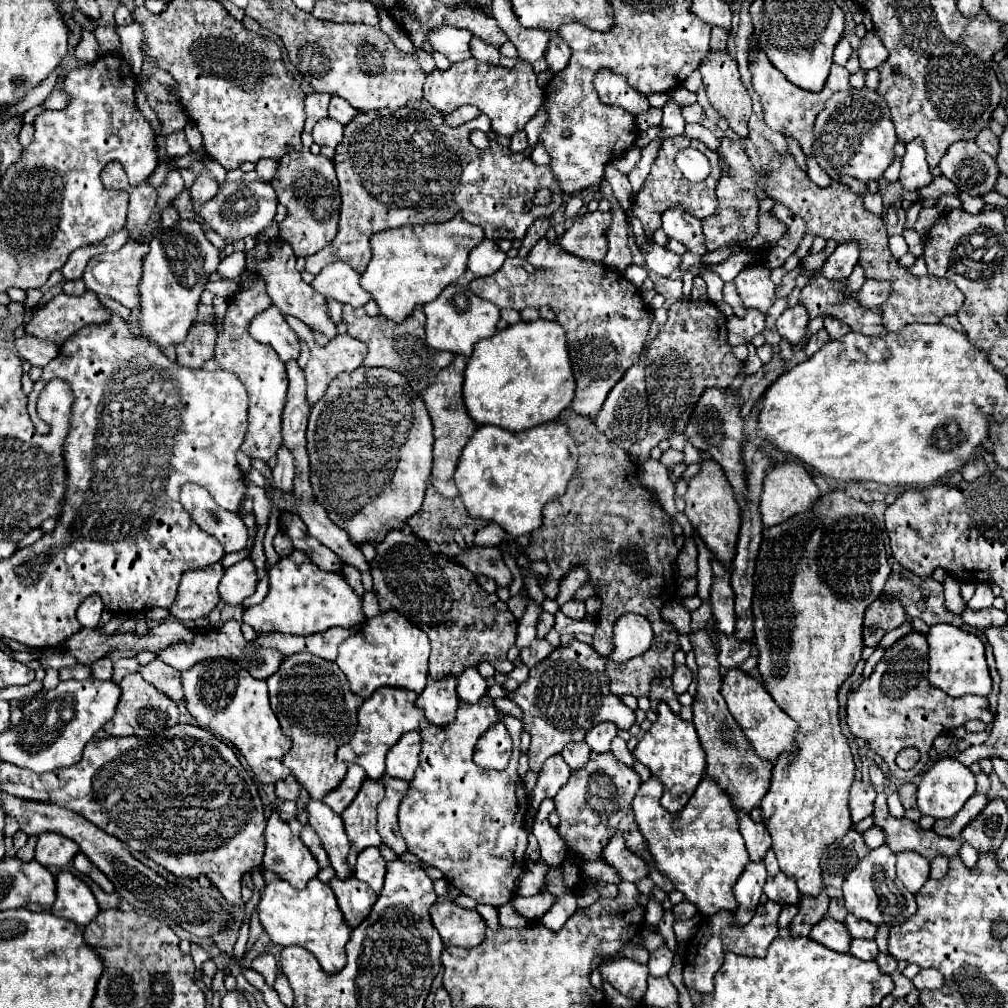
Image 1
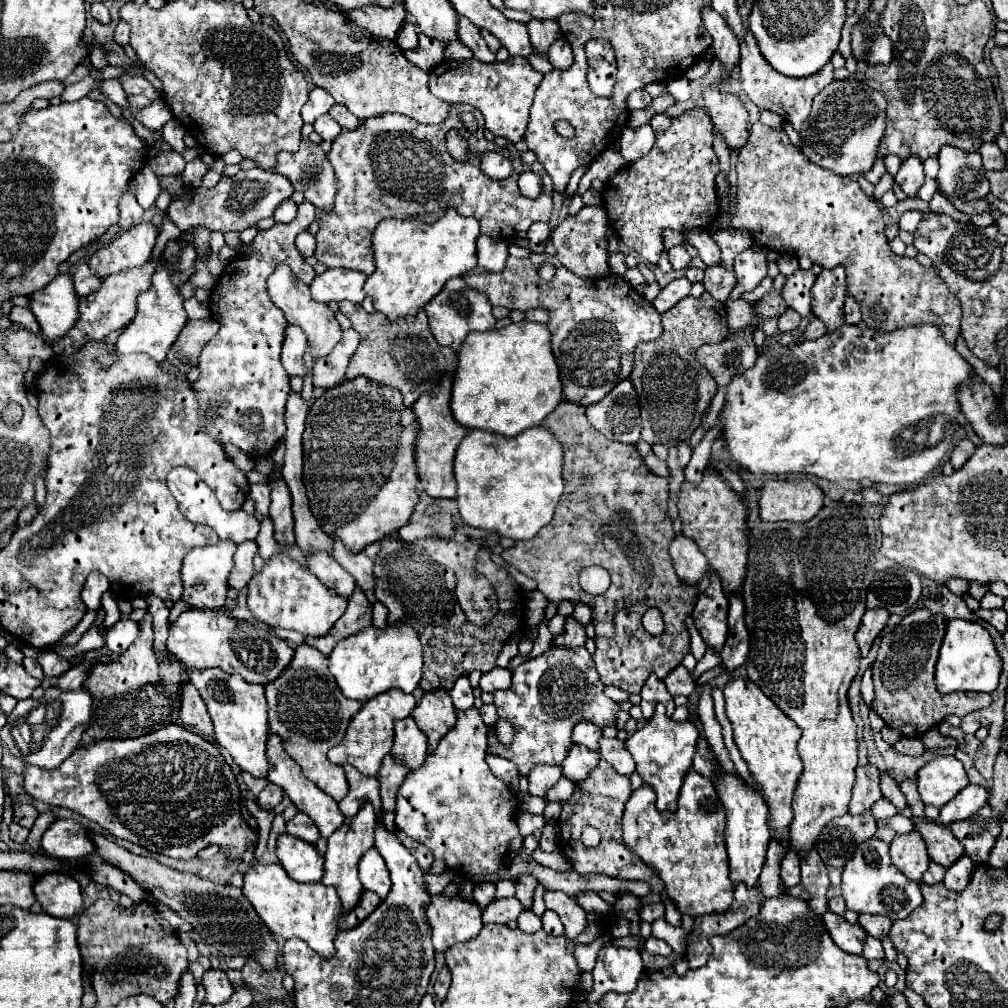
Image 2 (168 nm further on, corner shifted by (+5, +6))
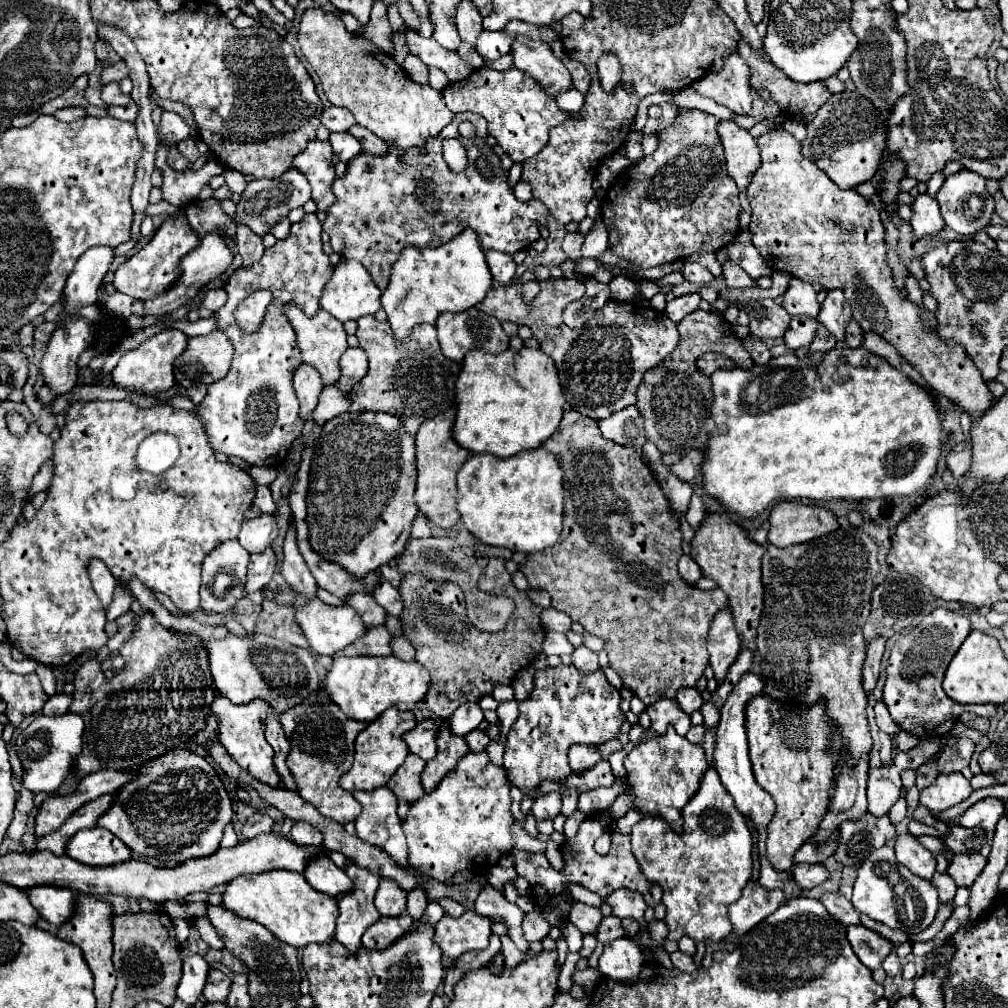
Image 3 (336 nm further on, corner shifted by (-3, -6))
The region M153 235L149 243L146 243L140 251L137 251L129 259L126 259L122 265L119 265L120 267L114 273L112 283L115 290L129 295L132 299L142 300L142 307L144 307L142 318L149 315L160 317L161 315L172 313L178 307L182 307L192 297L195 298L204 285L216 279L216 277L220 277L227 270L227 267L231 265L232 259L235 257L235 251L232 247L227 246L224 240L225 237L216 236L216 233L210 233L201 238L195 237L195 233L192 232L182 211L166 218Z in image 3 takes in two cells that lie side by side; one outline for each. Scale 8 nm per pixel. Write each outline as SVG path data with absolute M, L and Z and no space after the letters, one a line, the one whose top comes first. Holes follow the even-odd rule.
M182 211L166 218L153 235L149 243L146 243L140 251L126 259L122 265L120 264L114 273L112 284L115 290L129 295L135 300L152 299L159 293L164 293L166 289L171 288L173 282L180 275L179 261L181 257L197 247L201 241L201 238L195 237L195 233L192 232Z
M210 233L205 237L201 237L201 241L197 247L194 247L194 249L191 249L181 257L179 261L180 275L173 282L171 288L166 289L164 293L159 293L152 299L144 299L141 301L142 307L144 307L144 315L142 315L142 318L148 317L149 315L152 317L160 317L161 315L172 313L178 307L182 307L188 303L192 297L195 298L198 291L204 285L216 279L216 277L220 277L227 270L227 267L231 265L232 259L235 257L234 249L228 247L224 239L225 237L216 236L216 233Z

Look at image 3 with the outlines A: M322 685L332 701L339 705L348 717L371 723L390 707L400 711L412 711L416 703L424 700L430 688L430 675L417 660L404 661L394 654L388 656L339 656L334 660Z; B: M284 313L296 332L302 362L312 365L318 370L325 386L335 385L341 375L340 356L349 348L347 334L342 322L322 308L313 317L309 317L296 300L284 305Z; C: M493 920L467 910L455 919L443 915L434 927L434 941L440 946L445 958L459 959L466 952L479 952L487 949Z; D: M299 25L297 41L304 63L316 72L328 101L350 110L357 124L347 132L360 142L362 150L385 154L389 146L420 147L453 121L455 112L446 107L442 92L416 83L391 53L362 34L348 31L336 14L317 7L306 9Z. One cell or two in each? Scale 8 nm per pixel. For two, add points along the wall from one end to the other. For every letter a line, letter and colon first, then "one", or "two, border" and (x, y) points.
A: one
B: one
C: one
D: two, border (357, 124), (359, 123), (369, 129), (388, 146)

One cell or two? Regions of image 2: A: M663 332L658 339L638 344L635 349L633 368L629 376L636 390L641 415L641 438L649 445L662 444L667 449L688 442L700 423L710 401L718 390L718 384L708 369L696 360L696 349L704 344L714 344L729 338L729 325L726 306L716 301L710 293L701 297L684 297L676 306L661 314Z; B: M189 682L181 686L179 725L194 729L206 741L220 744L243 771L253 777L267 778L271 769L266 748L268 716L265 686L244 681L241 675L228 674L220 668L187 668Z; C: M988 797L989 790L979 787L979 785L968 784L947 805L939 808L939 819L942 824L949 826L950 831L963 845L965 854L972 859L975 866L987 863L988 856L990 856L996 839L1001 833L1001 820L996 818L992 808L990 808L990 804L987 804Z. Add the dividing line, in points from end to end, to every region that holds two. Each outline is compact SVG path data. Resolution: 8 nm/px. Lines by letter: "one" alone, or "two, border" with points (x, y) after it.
A: one
B: two, border (189, 682), (199, 693), (206, 707), (212, 723), (214, 741)
C: two, border (987, 804), (984, 804), (974, 814), (956, 820), (949, 826)

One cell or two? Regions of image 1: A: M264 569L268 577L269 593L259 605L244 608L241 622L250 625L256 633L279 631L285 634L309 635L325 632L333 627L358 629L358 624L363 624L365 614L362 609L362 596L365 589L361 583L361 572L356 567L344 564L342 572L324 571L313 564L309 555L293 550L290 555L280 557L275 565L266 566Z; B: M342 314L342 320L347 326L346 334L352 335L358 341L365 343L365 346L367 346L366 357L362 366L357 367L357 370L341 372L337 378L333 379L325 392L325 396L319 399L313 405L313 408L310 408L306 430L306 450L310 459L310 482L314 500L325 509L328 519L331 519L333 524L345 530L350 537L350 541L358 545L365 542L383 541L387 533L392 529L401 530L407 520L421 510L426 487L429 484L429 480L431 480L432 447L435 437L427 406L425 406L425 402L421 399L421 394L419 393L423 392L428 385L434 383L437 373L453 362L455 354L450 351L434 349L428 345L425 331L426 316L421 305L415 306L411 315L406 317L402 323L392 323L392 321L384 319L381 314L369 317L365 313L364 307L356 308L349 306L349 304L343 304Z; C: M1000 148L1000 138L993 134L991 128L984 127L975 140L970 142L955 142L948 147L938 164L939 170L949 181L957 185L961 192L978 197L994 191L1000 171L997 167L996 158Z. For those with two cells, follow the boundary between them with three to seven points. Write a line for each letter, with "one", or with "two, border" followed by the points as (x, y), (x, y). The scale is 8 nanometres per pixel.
A: two, border (342, 572), (341, 574), (346, 582), (361, 596)
B: two, border (362, 366), (384, 366), (392, 370), (398, 370), (418, 393)
C: two, border (975, 140), (974, 142), (977, 145), (995, 158)

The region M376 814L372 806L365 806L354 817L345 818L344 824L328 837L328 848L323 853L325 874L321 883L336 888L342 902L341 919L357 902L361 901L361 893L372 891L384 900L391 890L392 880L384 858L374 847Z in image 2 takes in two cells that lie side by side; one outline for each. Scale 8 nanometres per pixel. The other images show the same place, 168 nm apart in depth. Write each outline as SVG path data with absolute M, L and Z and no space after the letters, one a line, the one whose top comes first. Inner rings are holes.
M367 805L362 807L354 817L345 818L344 824L328 837L328 848L323 853L325 874L321 883L336 888L342 902L341 919L353 909L353 906L357 906L357 902L361 901L361 893L365 891L359 879L358 862L364 852L374 847L374 828L376 828L376 814L373 807Z
M375 847L364 852L358 862L360 882L367 891L372 891L384 900L391 890L392 880L384 858Z

